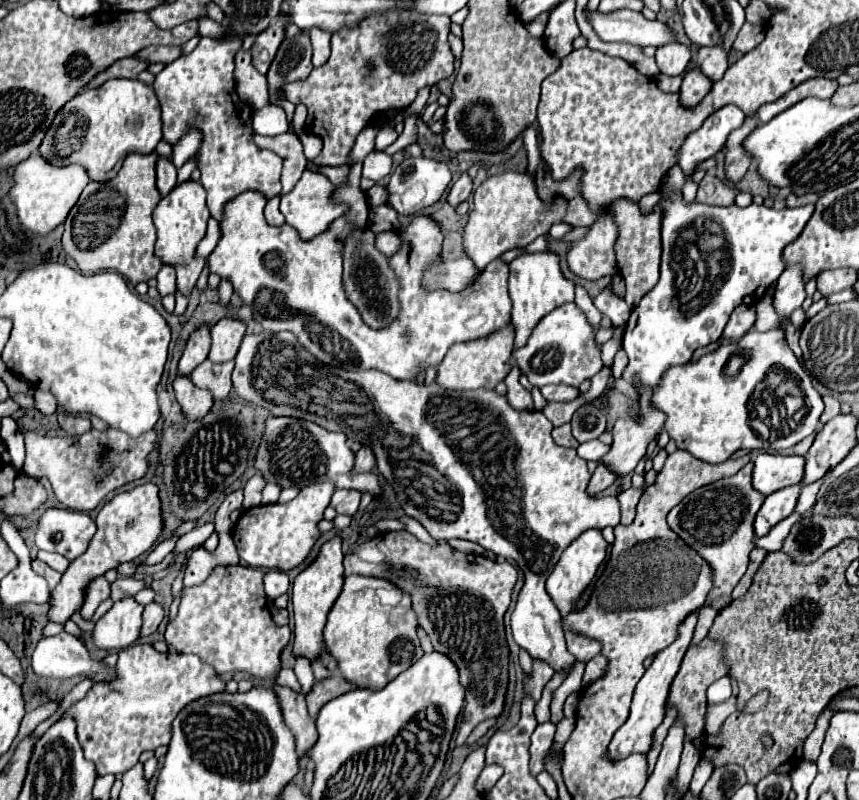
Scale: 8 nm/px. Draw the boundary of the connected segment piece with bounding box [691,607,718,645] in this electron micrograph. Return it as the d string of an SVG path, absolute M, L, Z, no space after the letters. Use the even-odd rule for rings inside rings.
M711 607L704 608L700 611L691 641L692 645L698 645L698 643L704 639L704 635L708 633L708 629L712 626L717 614L718 611Z

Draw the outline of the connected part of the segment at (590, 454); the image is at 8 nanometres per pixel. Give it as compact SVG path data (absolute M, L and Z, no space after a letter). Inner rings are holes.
M598 439L594 441L586 441L585 443L580 443L577 448L577 454L586 459L586 461L600 461L608 451L610 451L611 445L606 445Z

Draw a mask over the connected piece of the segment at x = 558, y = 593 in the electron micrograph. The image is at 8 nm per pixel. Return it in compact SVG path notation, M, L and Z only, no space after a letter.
M588 529L584 533L580 533L570 545L568 549L562 553L560 561L556 563L554 571L550 573L548 581L546 581L546 591L552 597L552 601L556 603L556 607L560 609L560 613L570 613L574 609L574 603L578 599L578 595L588 587L588 583L594 579L598 565L604 561L606 557L606 547L608 543L604 541L600 529Z

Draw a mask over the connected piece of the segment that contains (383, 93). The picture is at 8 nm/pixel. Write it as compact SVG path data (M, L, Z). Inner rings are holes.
M396 11L396 13L386 13L386 15L382 15L382 17L368 17L366 21L362 21L362 25L358 25L358 29L342 29L342 33L334 33L334 35L332 35L332 55L330 55L330 59L328 59L322 67L314 69L314 71L308 75L306 81L300 81L300 83L294 83L294 85L286 85L286 89L284 89L284 95L286 95L288 101L292 101L294 105L296 105L296 103L304 103L304 105L308 107L306 133L318 135L318 137L324 141L324 149L322 149L322 153L314 159L314 163L316 163L316 165L346 165L346 163L348 163L348 153L350 153L350 149L352 149L352 145L354 145L354 139L356 139L358 133L362 131L362 127L366 127L370 121L378 121L378 119L380 119L378 115L386 113L388 109L406 109L406 107L416 99L416 95L418 95L418 91L420 91L422 87L430 87L432 83L438 83L438 81L450 77L452 71L454 71L454 55L452 55L452 51L450 51L450 47L448 47L448 41L446 41L448 31L450 31L450 17L446 17L446 15L422 15L422 13L410 13L410 11ZM368 61L374 63L374 71L368 71L368 69L364 67Z

